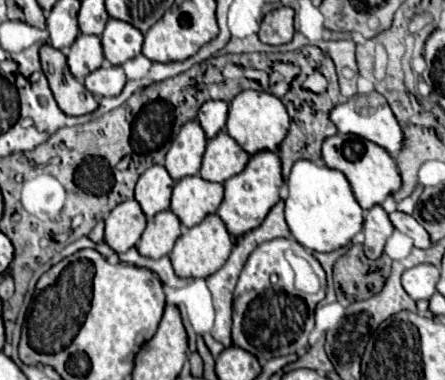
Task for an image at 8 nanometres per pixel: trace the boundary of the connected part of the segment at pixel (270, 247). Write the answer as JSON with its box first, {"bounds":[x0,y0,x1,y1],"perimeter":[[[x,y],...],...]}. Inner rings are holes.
{"bounds":[232,238,326,364],"perimeter":[[[274,238],[262,242],[246,260],[244,270],[234,290],[234,316],[232,316],[232,342],[234,346],[254,354],[260,364],[270,358],[298,354],[308,348],[308,336],[314,330],[314,308],[324,298],[326,274],[320,262],[310,250],[302,248],[296,240]],[[292,250],[296,256],[306,258],[318,276],[322,288],[318,294],[306,294],[294,288],[294,272],[284,258],[284,252]]]}

